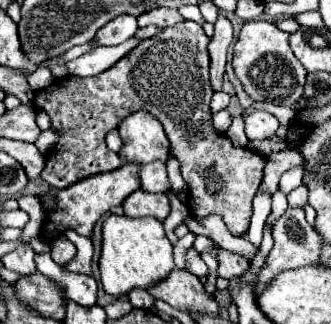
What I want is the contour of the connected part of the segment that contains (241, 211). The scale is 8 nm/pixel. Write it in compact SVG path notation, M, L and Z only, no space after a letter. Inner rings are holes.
M183 21L173 27L167 27L159 31L155 37L141 41L129 57L123 57L113 69L107 69L105 73L99 73L97 77L67 77L49 86L49 89L37 91L33 105L37 109L43 109L51 117L51 127L61 133L59 143L47 153L47 165L41 173L41 179L47 181L53 189L69 187L85 177L107 173L119 169L121 157L107 149L105 145L105 133L109 129L115 129L119 121L123 121L129 113L135 113L139 109L149 111L157 121L161 121L169 141L171 141L171 153L181 163L181 175L189 187L189 211L197 217L205 217L209 213L221 215L225 225L233 235L245 235L249 229L249 219L253 213L253 197L257 193L257 187L263 177L263 167L267 159L247 147L235 147L227 135L221 135L213 129L211 121L211 83L209 83L209 53L207 53L209 37L205 35L203 27L195 21Z

